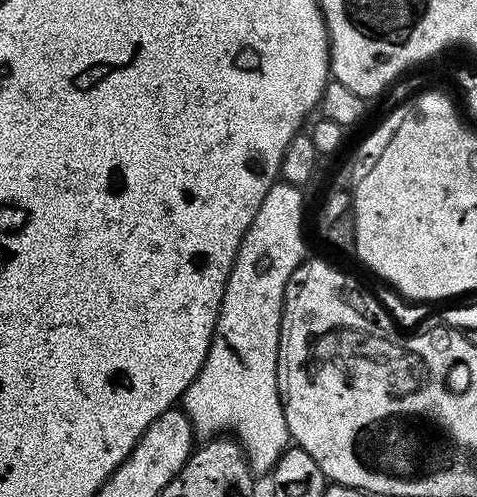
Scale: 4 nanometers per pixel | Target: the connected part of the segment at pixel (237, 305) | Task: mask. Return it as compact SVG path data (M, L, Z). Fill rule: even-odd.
M283 180L277 181L276 185L270 188L270 192L266 192L250 228L240 242L236 262L224 286L224 300L220 303L215 328L218 336L213 337L204 367L189 384L182 399L182 409L192 422L193 431L199 437L201 434L201 439L204 440L212 440L231 432L243 446L248 465L257 475L267 475L290 442L282 390L278 385L276 355L280 353L280 313L284 307L284 289L296 267L306 258L303 230L304 193L301 187L292 186ZM251 421L256 422L256 435L253 438L248 435Z

